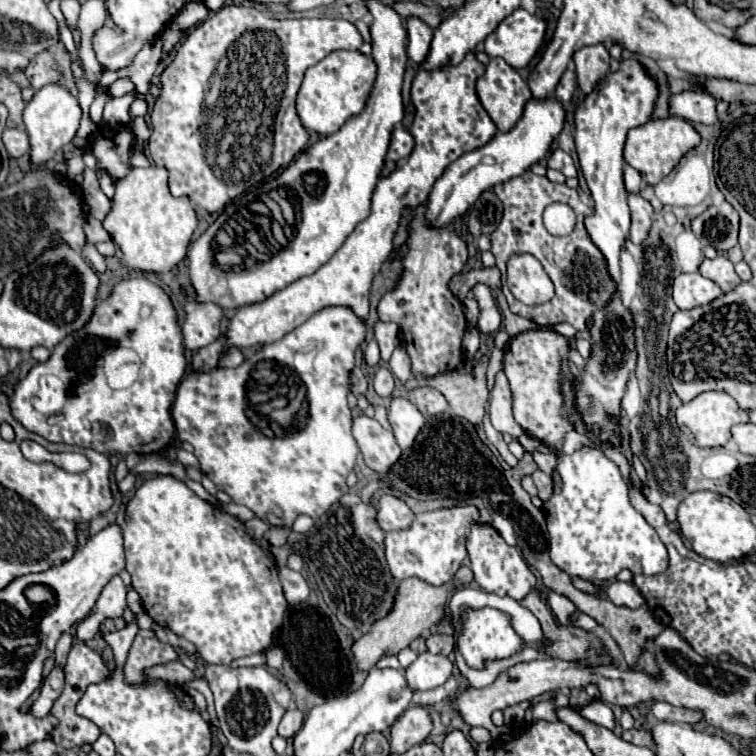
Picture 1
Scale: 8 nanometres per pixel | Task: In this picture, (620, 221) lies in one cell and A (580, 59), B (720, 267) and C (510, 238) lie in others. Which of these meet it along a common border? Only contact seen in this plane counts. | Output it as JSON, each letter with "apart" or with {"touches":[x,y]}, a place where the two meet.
{"A":{"touches":[600,79]},"B":"apart","C":{"touches":[597,246]}}

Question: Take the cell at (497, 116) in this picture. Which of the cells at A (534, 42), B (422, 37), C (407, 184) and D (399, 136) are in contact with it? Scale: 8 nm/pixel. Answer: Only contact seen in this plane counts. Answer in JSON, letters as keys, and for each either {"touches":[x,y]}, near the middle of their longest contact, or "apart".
{"A":{"touches":[507,63]},"B":"apart","C":{"touches":[481,101]},"D":"apart"}

